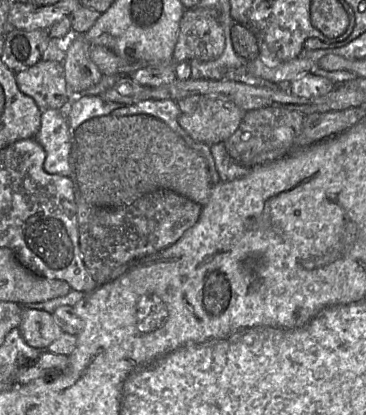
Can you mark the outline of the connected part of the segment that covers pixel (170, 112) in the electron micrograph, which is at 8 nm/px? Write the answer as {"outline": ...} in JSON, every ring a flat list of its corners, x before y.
{"outline":[[148,99,133,105,124,105,111,113,113,116,129,116,136,114,147,114,156,117,166,123,173,131,182,138,188,137,187,132,179,124,179,116,182,114,174,100,152,100]]}

